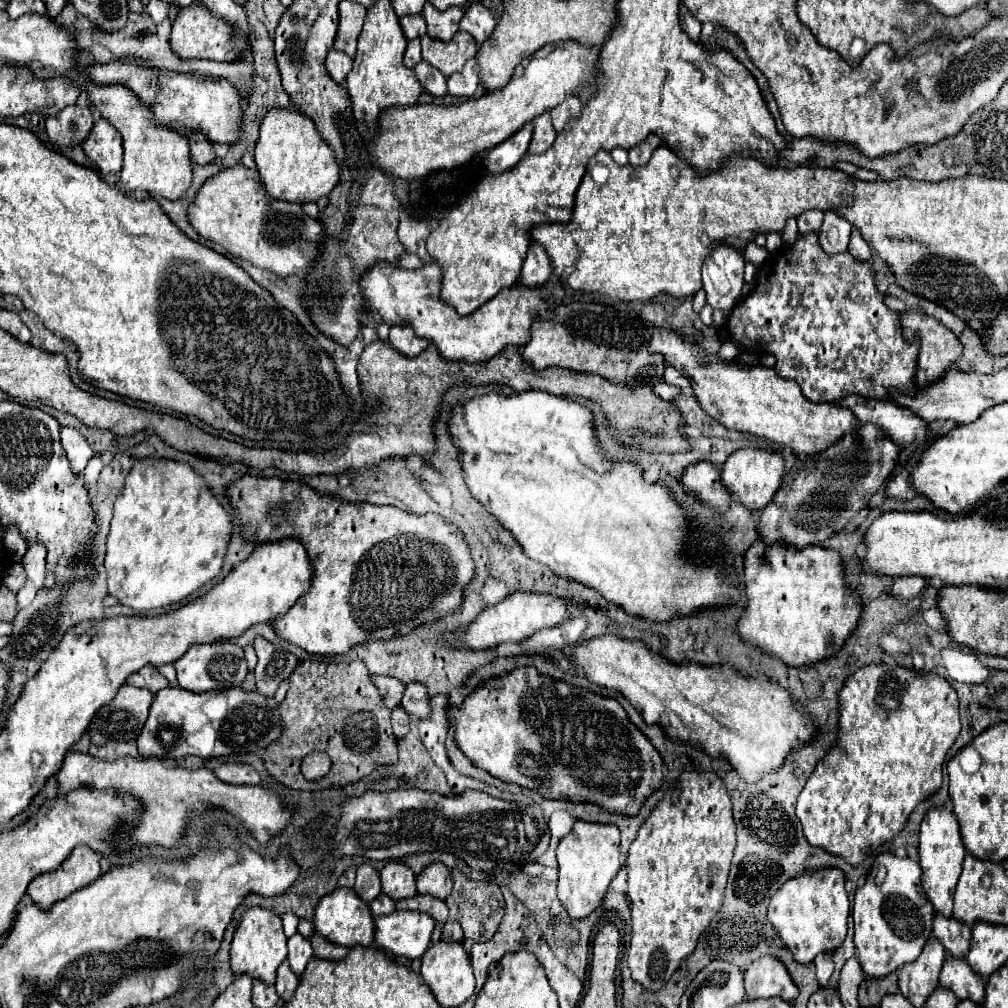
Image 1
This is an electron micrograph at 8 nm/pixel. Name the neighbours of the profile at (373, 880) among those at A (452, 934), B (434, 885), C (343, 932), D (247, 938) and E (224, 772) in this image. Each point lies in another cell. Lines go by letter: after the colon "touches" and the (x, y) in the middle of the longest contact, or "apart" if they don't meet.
A: apart
B: apart
C: touches (359, 896)
D: apart
E: apart

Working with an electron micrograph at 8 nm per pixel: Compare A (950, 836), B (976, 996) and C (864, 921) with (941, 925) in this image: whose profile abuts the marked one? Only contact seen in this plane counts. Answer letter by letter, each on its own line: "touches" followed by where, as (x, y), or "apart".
A: touches (944, 915)
B: touches (956, 957)
C: touches (932, 925)

